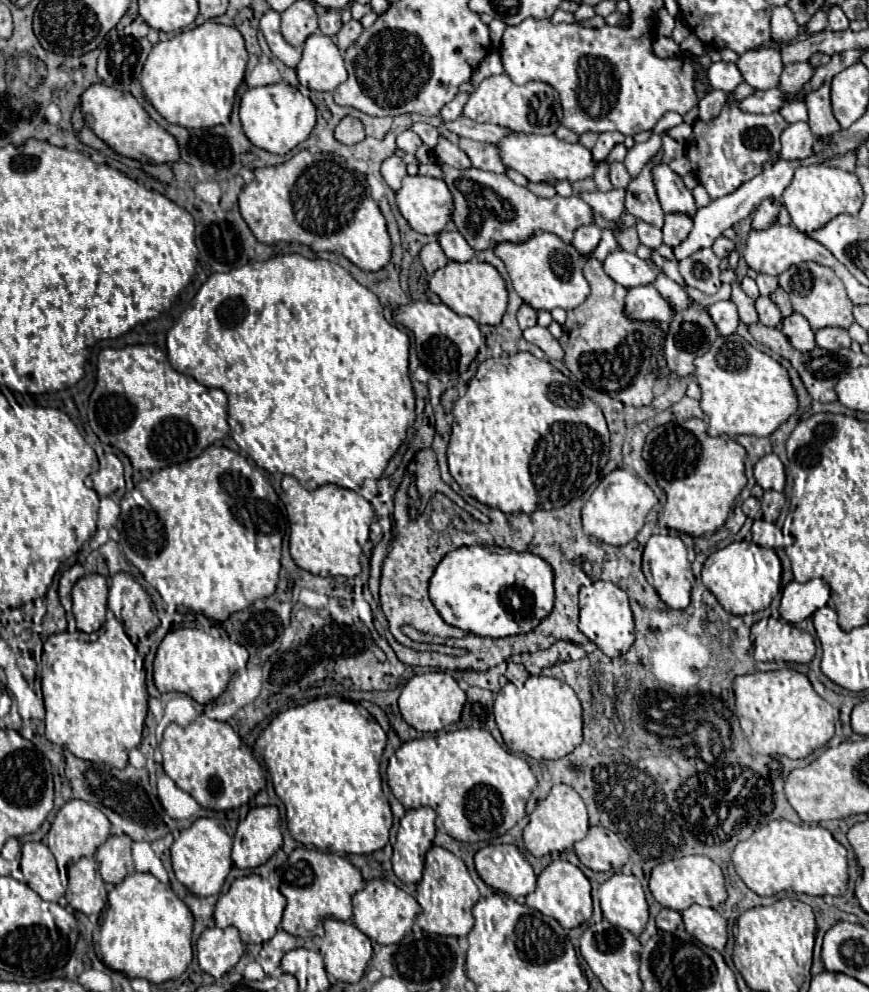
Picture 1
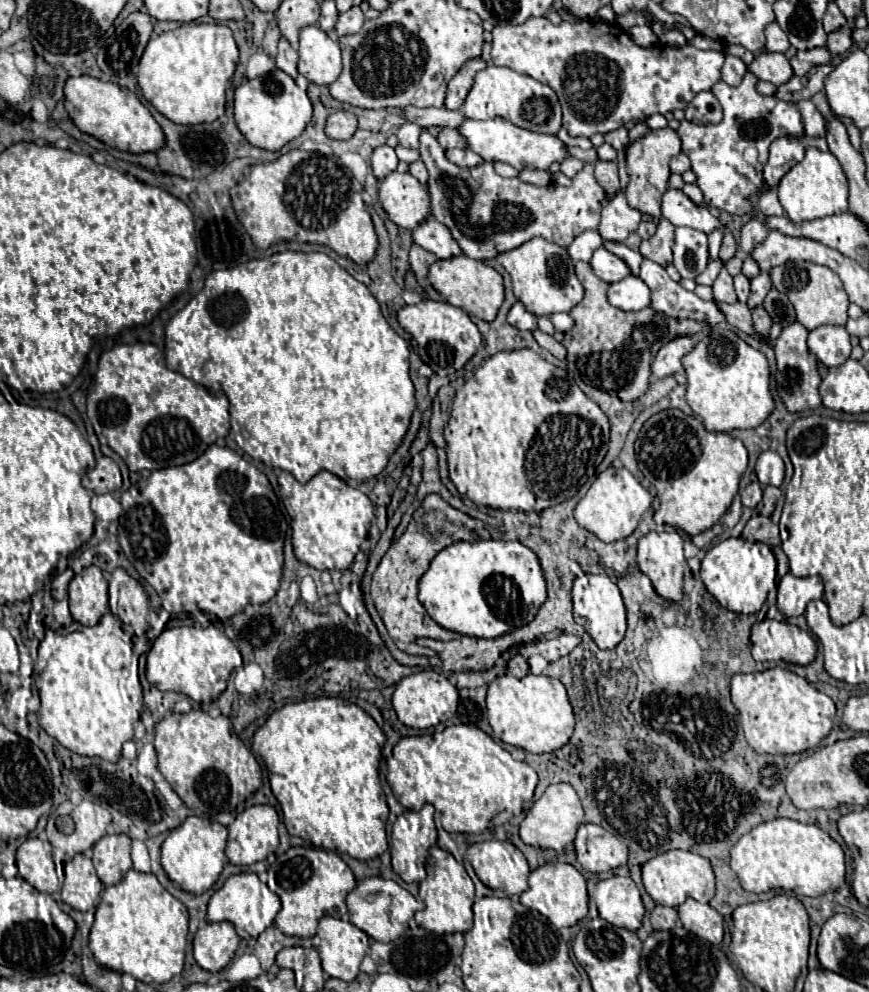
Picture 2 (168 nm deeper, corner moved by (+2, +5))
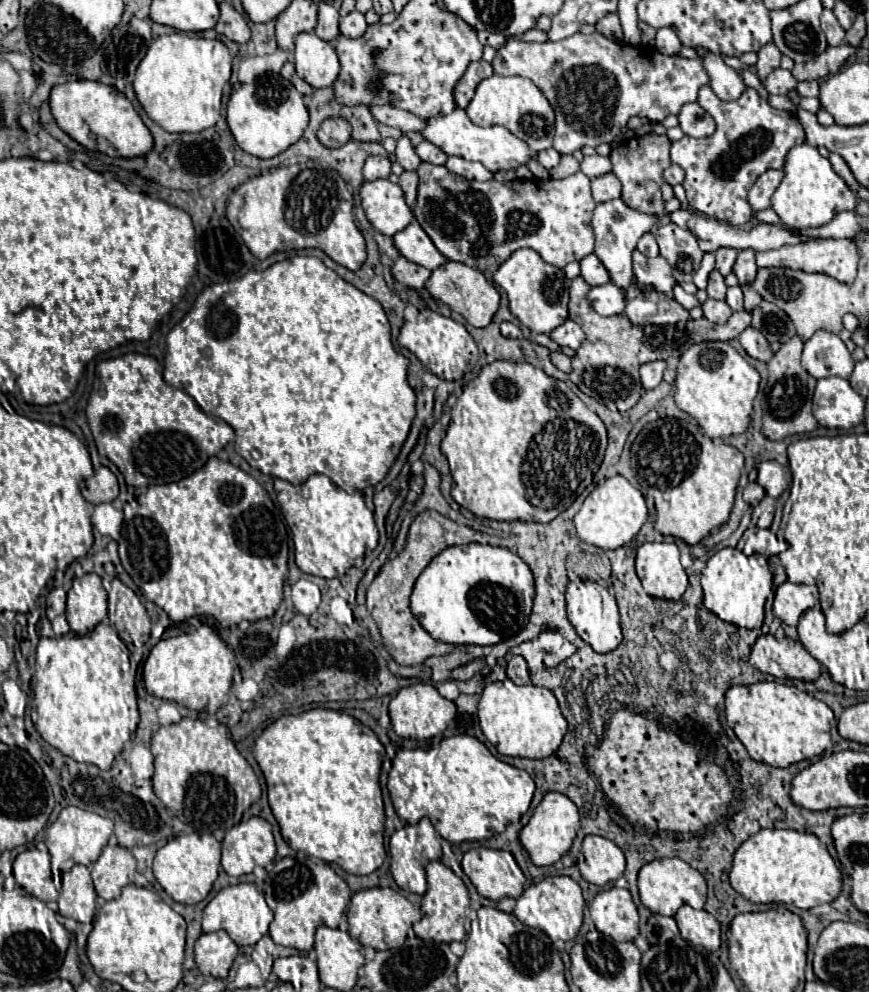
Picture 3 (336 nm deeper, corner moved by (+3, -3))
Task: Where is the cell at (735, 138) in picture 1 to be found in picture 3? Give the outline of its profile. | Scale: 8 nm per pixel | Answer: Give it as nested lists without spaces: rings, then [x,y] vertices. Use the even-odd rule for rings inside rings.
[[[702,86],[696,102],[714,118],[716,130],[706,138],[684,136],[674,142],[670,158],[686,174],[682,186],[690,208],[732,226],[742,226],[752,218],[752,210],[746,200],[750,186],[766,170],[780,170],[784,166],[786,152],[804,142],[804,128],[794,114],[772,108],[754,88],[746,88],[738,100],[724,102],[710,86]]]

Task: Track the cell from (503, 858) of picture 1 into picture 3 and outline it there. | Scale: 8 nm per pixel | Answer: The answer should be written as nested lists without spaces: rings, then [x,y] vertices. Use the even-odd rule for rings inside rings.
[[[474,848],[462,858],[462,870],[476,886],[478,894],[494,902],[512,896],[518,898],[524,890],[524,874],[514,856],[506,850]]]

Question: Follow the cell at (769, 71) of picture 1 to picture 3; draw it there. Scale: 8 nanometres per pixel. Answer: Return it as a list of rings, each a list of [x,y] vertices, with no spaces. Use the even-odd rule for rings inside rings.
[[[778,68],[778,70],[774,70],[768,78],[766,78],[766,82],[764,82],[764,86],[766,86],[766,90],[770,92],[770,94],[788,94],[790,90],[794,90],[796,88],[796,78],[792,76],[792,72],[790,70],[784,70],[784,68]]]

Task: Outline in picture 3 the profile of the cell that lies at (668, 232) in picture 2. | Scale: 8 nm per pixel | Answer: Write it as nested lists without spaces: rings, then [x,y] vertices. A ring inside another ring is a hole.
[[[638,250],[632,252],[632,268],[634,268],[634,282],[638,286],[638,290],[658,290],[660,294],[666,294],[668,298],[674,298],[672,288],[676,284],[670,264],[662,258],[646,258],[644,254],[640,254]]]

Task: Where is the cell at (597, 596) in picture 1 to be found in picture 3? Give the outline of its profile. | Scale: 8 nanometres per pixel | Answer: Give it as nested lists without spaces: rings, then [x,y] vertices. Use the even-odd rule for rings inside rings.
[[[572,578],[568,588],[566,588],[566,612],[568,612],[568,620],[576,628],[578,636],[586,644],[590,644],[596,652],[600,652],[600,654],[610,652],[622,642],[616,598],[608,592],[608,588],[604,588],[596,582],[590,582],[590,580]]]

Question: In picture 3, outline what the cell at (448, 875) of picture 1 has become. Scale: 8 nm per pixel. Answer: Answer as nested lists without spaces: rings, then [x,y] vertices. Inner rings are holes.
[[[438,860],[426,864],[426,880],[428,880],[428,890],[422,896],[422,920],[414,924],[416,936],[422,940],[434,940],[434,942],[464,940],[466,936],[464,920],[466,920],[466,908],[470,904],[464,882]]]

